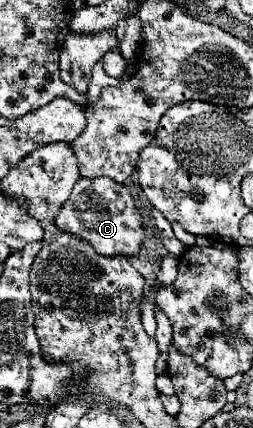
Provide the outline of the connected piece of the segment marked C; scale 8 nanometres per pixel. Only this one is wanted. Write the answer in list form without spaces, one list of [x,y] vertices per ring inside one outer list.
[[[79,178],[73,186],[69,200],[59,210],[55,222],[59,230],[71,232],[73,236],[87,240],[95,248],[95,252],[107,258],[139,256],[143,240],[147,236],[147,226],[139,208],[135,206],[129,188],[111,178]]]

